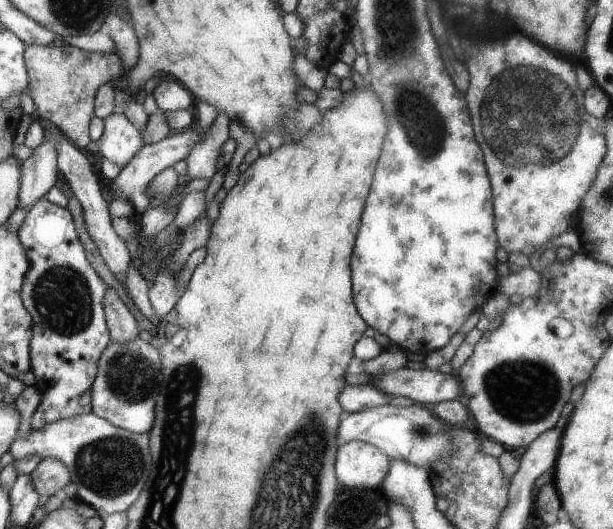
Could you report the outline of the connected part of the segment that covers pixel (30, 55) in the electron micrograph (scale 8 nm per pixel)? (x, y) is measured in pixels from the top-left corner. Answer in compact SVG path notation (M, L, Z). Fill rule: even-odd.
M27 45L23 51L27 73L26 91L36 107L38 120L45 120L56 126L78 149L84 150L89 141L89 121L93 118L93 101L97 89L124 75L123 65L116 51L109 54L87 52L72 46Z

